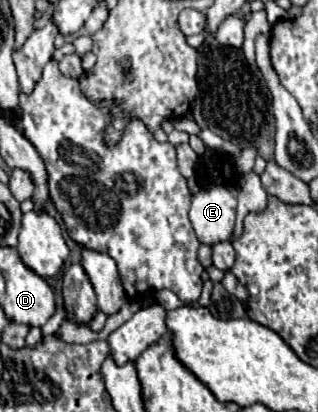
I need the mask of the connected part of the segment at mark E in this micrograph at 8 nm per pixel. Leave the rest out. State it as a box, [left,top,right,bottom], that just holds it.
[189,186,237,246]

